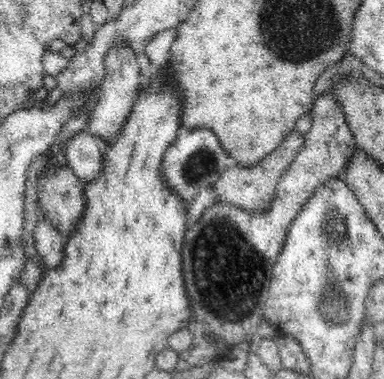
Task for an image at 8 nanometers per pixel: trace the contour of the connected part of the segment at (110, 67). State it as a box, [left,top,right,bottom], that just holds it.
[86,41,139,142]

